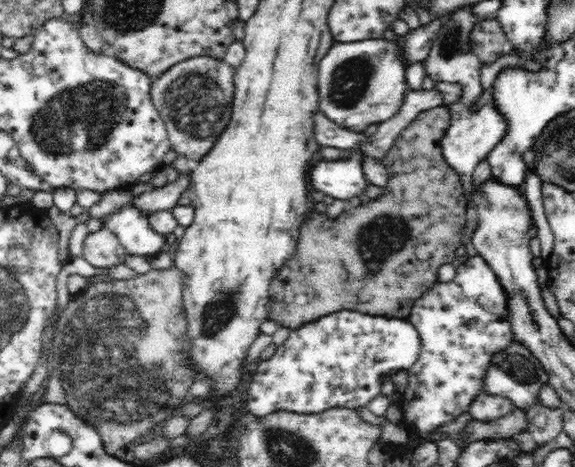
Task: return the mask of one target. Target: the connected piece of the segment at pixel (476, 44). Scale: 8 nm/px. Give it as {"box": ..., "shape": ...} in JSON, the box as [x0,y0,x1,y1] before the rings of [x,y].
{"box":[469,18,506,65],"shape":[[[496,18],[480,20],[469,35],[471,51],[484,65],[490,65],[502,57],[502,45],[505,41],[506,34]]]}

